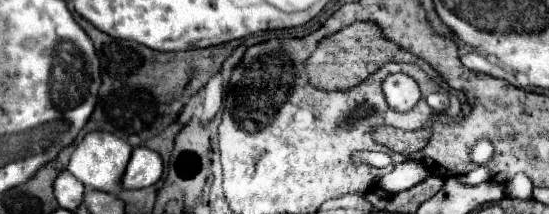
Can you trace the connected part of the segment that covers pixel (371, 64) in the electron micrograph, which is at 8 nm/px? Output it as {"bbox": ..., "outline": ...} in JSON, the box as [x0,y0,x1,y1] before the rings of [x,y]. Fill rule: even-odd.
{"bbox":[306,22,424,90],"outline":[[[354,22],[326,38],[316,46],[316,50],[310,54],[306,66],[308,82],[322,90],[344,90],[350,86],[360,84],[370,74],[374,74],[378,68],[382,68],[386,62],[414,62],[424,64],[418,56],[410,54],[408,50],[402,50],[394,46],[390,40],[386,40],[378,26],[372,22]]]}

